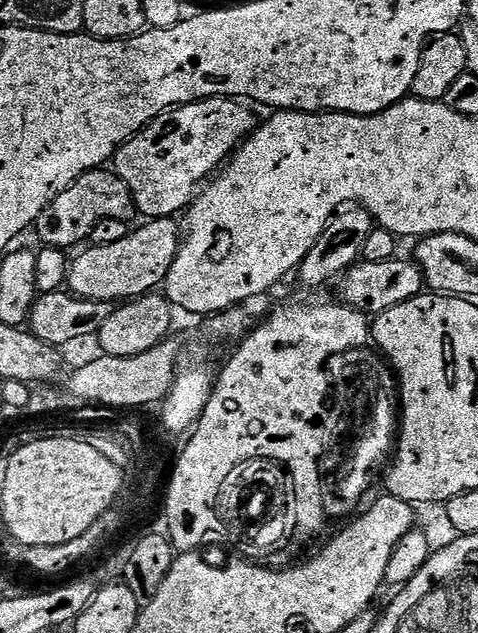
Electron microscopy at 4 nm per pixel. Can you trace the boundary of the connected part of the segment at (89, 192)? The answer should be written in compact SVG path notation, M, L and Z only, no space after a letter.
M99 169L84 173L74 182L73 187L64 189L64 193L60 193L60 197L56 197L56 201L52 201L48 209L44 209L44 213L40 213L36 232L38 231L39 237L43 239L41 242L45 246L65 248L66 239L74 235L74 219L80 226L93 229L105 219L130 221L135 218L135 215L134 198L128 185L124 185L124 181L113 170Z

